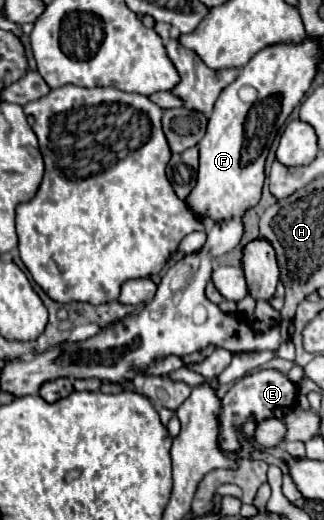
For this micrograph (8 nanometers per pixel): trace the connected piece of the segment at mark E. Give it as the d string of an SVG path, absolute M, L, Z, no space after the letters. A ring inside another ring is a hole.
M259 370L255 374L247 374L239 378L221 400L221 418L219 418L219 436L217 436L219 450L239 452L241 442L237 432L249 418L255 418L255 422L263 422L267 418L283 418L291 414L293 406L297 404L297 396L299 396L297 384L293 384L287 378L287 374L279 370Z

